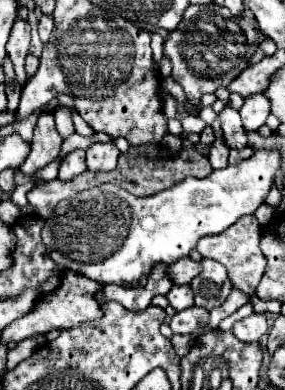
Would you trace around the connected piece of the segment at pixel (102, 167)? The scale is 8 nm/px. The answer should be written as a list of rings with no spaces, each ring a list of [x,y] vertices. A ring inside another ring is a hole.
[[[92,143],[86,149],[86,167],[90,171],[112,171],[118,163],[118,147],[114,143]]]

